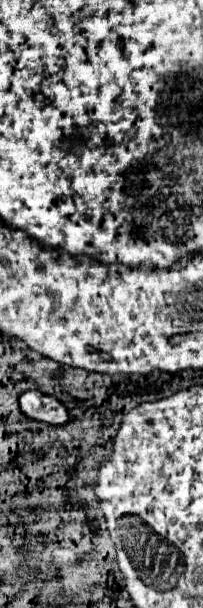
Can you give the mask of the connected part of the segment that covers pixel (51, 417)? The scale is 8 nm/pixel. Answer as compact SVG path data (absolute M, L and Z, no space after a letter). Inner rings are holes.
M30 389L24 391L20 397L20 409L26 417L36 419L36 421L44 421L44 423L54 423L54 425L62 425L68 421L68 411L66 407L50 395L44 395L38 389Z

